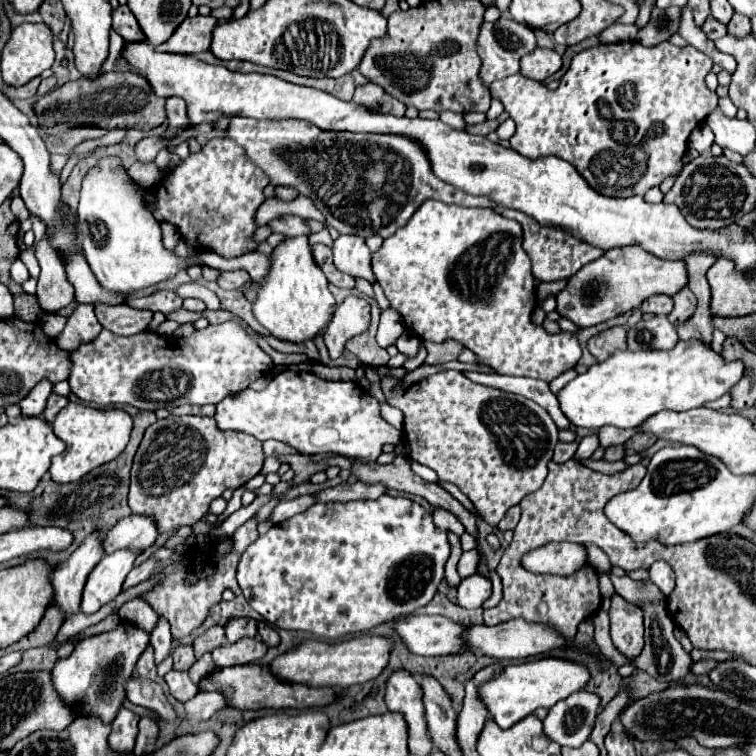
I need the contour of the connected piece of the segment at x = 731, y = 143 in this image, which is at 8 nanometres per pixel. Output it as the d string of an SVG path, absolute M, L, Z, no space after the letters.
M719 106L707 116L705 124L715 132L715 142L719 146L731 148L741 156L749 154L755 146L755 128L749 120L727 118Z

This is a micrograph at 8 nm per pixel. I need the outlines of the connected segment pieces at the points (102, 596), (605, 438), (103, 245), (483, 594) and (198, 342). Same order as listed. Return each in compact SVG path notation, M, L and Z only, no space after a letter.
M121 548L101 558L101 562L91 570L87 578L87 584L83 590L81 612L93 614L121 592L123 580L133 570L137 554L141 552L131 550L131 548Z
M607 426L607 428L601 428L601 430L599 430L599 442L601 442L603 448L623 446L623 444L625 444L631 436L635 436L637 432L641 432L641 430L637 430L637 428L633 428L633 430L619 430L619 428L615 428L615 426Z
M117 158L99 160L99 166L87 174L83 180L77 214L85 258L99 286L109 292L131 294L169 280L179 270L195 264L203 264L215 270L247 270L255 282L259 282L267 274L267 268L271 268L271 256L261 252L249 252L245 256L227 260L213 252L197 252L193 258L179 258L173 252L165 250L159 222L155 222L153 214L149 212L143 190L119 166Z
M479 574L465 578L457 588L457 602L461 608L479 608L491 596L491 582Z
M237 320L207 326L189 338L159 336L155 332L117 336L109 330L101 330L95 340L79 344L69 356L69 386L77 398L97 408L129 404L151 412L159 408L171 410L181 404L217 404L225 396L245 390L273 368L271 356L261 350L257 340L253 340Z

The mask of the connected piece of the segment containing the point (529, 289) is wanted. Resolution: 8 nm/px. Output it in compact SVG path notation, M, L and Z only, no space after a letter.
M427 200L395 236L389 236L383 246L373 252L373 272L391 302L391 308L403 316L407 328L419 338L431 342L455 340L477 356L477 364L489 366L497 374L529 376L551 382L573 368L583 350L575 334L549 334L543 326L531 322L531 312L537 306L535 278L531 274L531 260L521 248L521 242L521 224L503 218L491 208L463 208Z

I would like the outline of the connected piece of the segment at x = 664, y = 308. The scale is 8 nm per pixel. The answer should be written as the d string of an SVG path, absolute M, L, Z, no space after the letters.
M651 296L649 300L645 300L641 304L641 310L643 312L649 312L649 314L657 314L657 316L667 316L673 308L673 300L669 296Z

